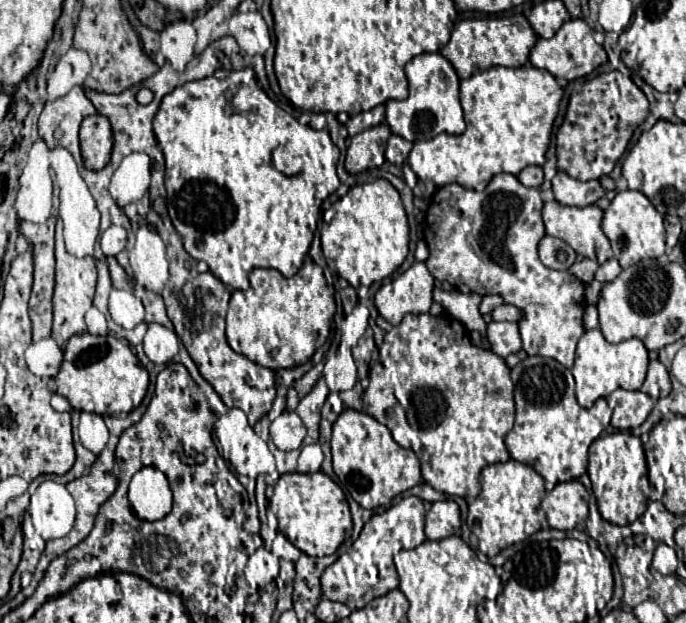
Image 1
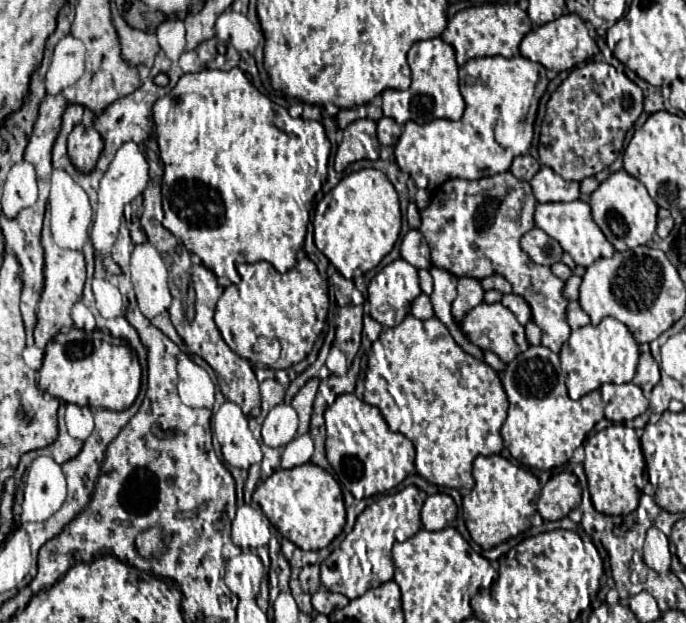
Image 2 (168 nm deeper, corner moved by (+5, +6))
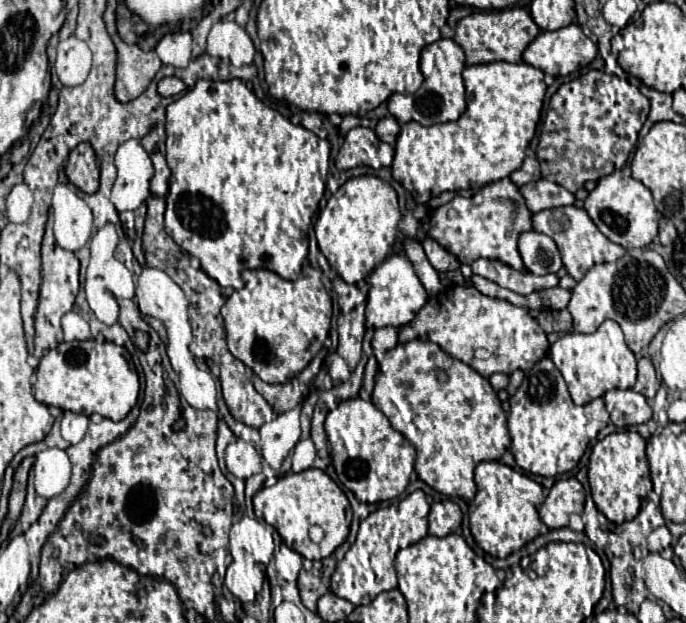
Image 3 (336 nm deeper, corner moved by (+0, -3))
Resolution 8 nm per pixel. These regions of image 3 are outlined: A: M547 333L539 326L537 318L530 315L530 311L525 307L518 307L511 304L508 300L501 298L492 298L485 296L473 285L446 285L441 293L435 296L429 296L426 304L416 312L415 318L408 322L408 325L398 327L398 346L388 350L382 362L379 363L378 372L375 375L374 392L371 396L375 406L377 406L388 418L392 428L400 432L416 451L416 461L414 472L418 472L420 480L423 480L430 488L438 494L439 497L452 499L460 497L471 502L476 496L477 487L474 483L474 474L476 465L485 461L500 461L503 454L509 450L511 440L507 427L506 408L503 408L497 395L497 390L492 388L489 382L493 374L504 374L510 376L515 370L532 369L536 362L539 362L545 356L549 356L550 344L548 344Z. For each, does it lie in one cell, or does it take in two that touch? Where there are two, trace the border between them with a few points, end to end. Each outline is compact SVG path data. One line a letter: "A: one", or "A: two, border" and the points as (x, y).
A: two, border (398, 345), (411, 339), (433, 341), (449, 355), (467, 363), (488, 379)

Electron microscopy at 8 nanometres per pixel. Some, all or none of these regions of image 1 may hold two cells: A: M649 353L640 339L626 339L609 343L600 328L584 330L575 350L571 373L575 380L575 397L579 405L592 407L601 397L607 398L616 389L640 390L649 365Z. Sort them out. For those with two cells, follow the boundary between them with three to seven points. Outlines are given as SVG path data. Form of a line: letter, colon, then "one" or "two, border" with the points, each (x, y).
A: one

